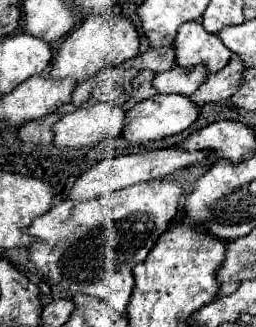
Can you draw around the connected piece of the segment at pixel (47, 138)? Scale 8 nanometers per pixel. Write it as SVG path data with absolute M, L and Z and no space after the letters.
M47 114L43 118L25 122L19 130L17 136L21 142L33 142L37 146L47 146L53 142L53 132L51 132L51 124L55 124L55 120L59 120L59 114Z

